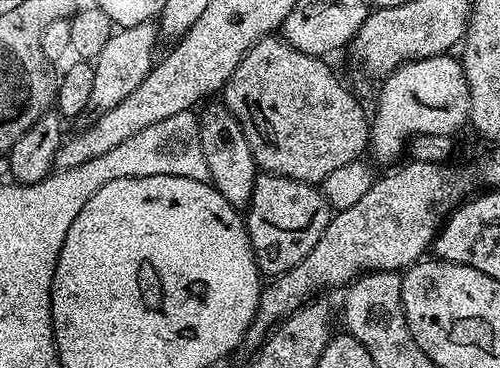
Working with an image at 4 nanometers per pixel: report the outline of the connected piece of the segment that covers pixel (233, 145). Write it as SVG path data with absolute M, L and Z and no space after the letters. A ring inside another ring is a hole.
M210 102L205 112L200 112L199 122L201 124L201 140L203 141L203 157L207 157L207 169L209 170L209 182L213 188L223 197L227 197L227 201L232 207L238 209L248 208L251 197L253 196L253 186L259 174L259 168L255 157L251 153L251 145L247 145L247 137L243 133L243 129L239 125L239 121L229 112L224 102Z

